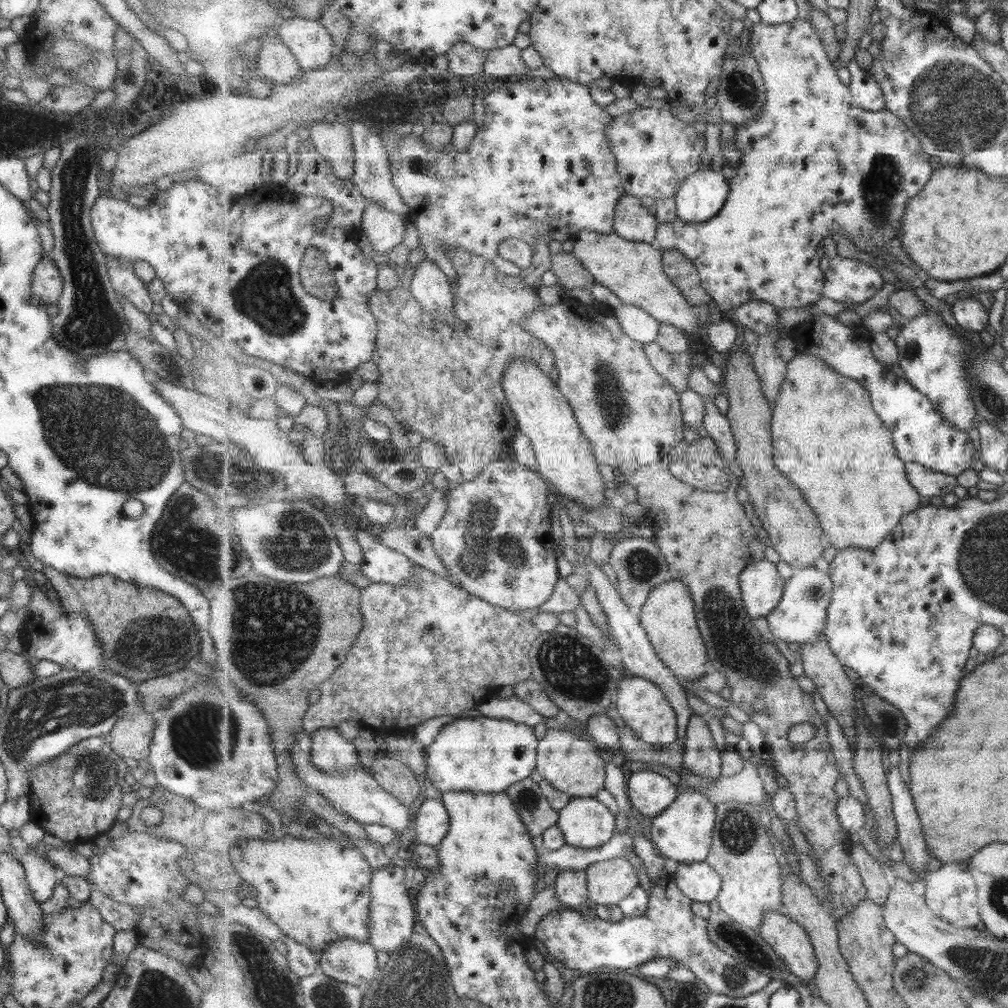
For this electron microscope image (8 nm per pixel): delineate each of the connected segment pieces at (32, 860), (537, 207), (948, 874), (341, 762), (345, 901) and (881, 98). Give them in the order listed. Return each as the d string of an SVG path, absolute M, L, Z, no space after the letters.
M23 850L18 853L17 861L24 868L25 880L36 902L50 898L53 887L58 882L58 873L55 872L51 862L44 856Z
M517 77L510 80L506 85L502 84L494 91L491 91L484 100L484 108L486 114L484 124L478 128L477 134L466 153L460 153L453 142L449 143L447 148L438 151L436 148L430 147L422 136L417 137L409 133L404 138L399 138L395 130L380 133L387 147L387 152L390 154L395 187L399 189L403 201L410 207L406 220L418 230L419 247L424 251L424 260L433 261L433 263L441 267L443 272L447 273L452 282L454 292L457 292L460 287L458 285L458 271L455 269L454 259L451 259L451 252L455 252L455 248L461 248L461 250L465 250L469 254L481 256L492 261L495 256L500 256L500 242L509 238L521 239L530 245L539 239L545 239L547 242L558 240L568 247L573 236L577 236L581 230L612 234L615 230L616 209L626 192L623 189L622 175L619 174L618 157L614 153L614 146L610 145L610 138L608 138L610 122L614 121L614 116L605 112L603 106L594 99L590 91L590 85L573 82L567 77Z
M947 863L936 871L929 871L923 896L935 916L957 928L973 928L982 922L977 883L969 872L961 870L957 864Z
M335 728L317 729L312 738L314 765L324 773L346 773L361 765L359 750L354 742L347 742Z
M285 833L271 840L237 839L231 855L233 868L238 875L258 890L256 905L279 925L285 936L297 939L318 956L334 940L352 938L370 942L370 884L374 871L355 847L343 846L341 842L326 837L305 839L297 833Z
M854 59L846 67L851 78L849 87L858 105L871 112L885 109L886 98L877 79L859 68Z

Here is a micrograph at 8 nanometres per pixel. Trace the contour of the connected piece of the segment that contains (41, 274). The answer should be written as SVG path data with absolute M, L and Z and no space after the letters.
M46 256L41 258L33 270L32 294L46 304L56 304L62 293L63 279Z

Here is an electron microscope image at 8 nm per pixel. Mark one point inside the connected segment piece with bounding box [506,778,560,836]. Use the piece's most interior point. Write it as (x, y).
(534, 807)

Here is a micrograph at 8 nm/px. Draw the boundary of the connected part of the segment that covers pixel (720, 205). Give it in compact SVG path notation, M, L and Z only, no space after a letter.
M699 170L687 177L675 197L678 218L686 223L710 221L726 206L730 181L720 171Z

